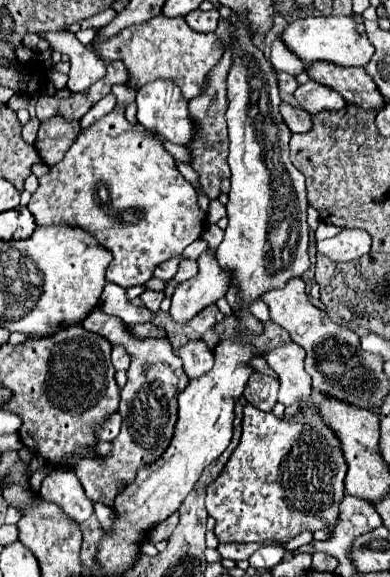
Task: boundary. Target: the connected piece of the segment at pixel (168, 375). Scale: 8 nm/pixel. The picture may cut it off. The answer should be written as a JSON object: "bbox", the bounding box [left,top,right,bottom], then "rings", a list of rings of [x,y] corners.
{"bbox":[75,309,189,505],"rings":[[[99,309],[91,311],[91,315],[83,321],[83,327],[87,331],[107,337],[107,341],[113,345],[123,343],[127,353],[131,355],[131,367],[127,369],[127,385],[121,389],[121,403],[119,403],[119,415],[123,419],[121,433],[111,441],[113,447],[99,465],[97,459],[81,459],[75,465],[75,473],[85,489],[85,495],[91,501],[101,501],[105,505],[111,505],[115,495],[121,491],[121,487],[135,479],[137,467],[155,461],[167,449],[167,443],[173,437],[173,427],[177,421],[175,397],[179,391],[185,389],[189,379],[183,371],[181,359],[173,353],[171,343],[167,339],[139,341],[125,331],[123,321],[119,321],[119,317],[105,315]]]}

